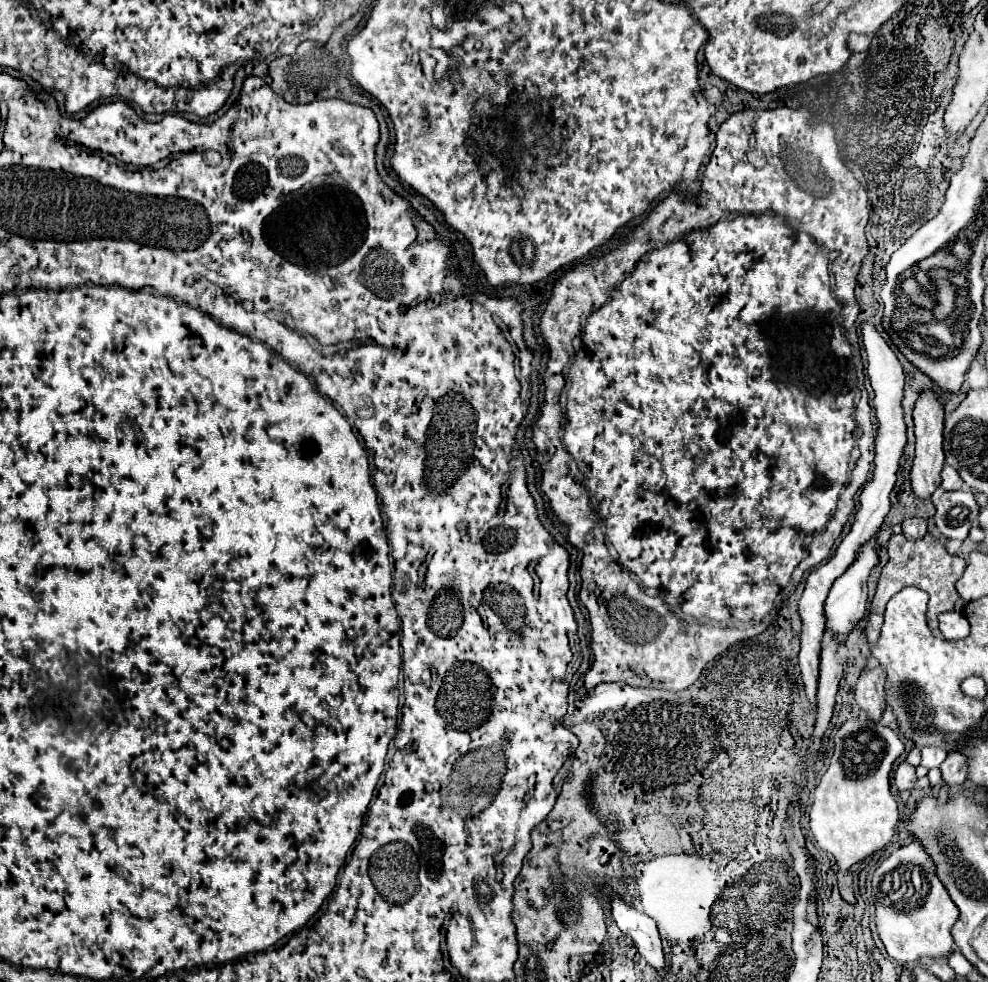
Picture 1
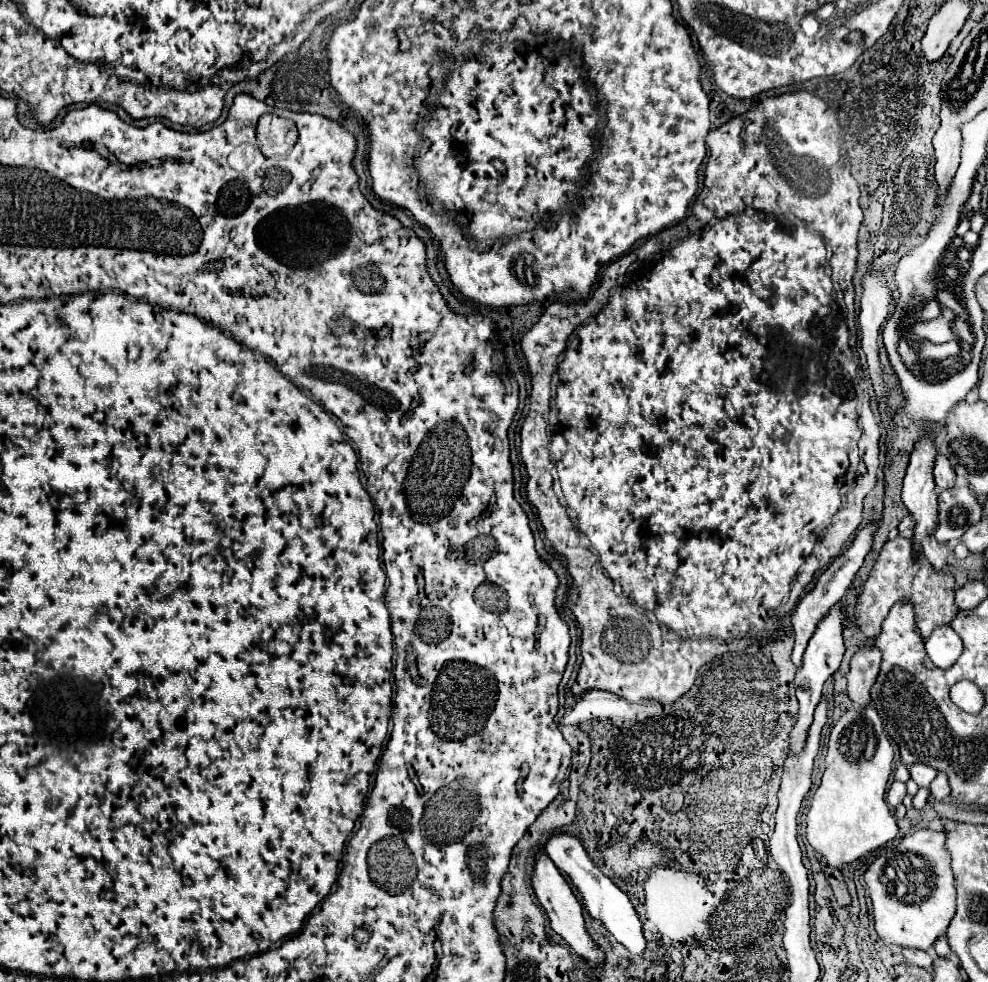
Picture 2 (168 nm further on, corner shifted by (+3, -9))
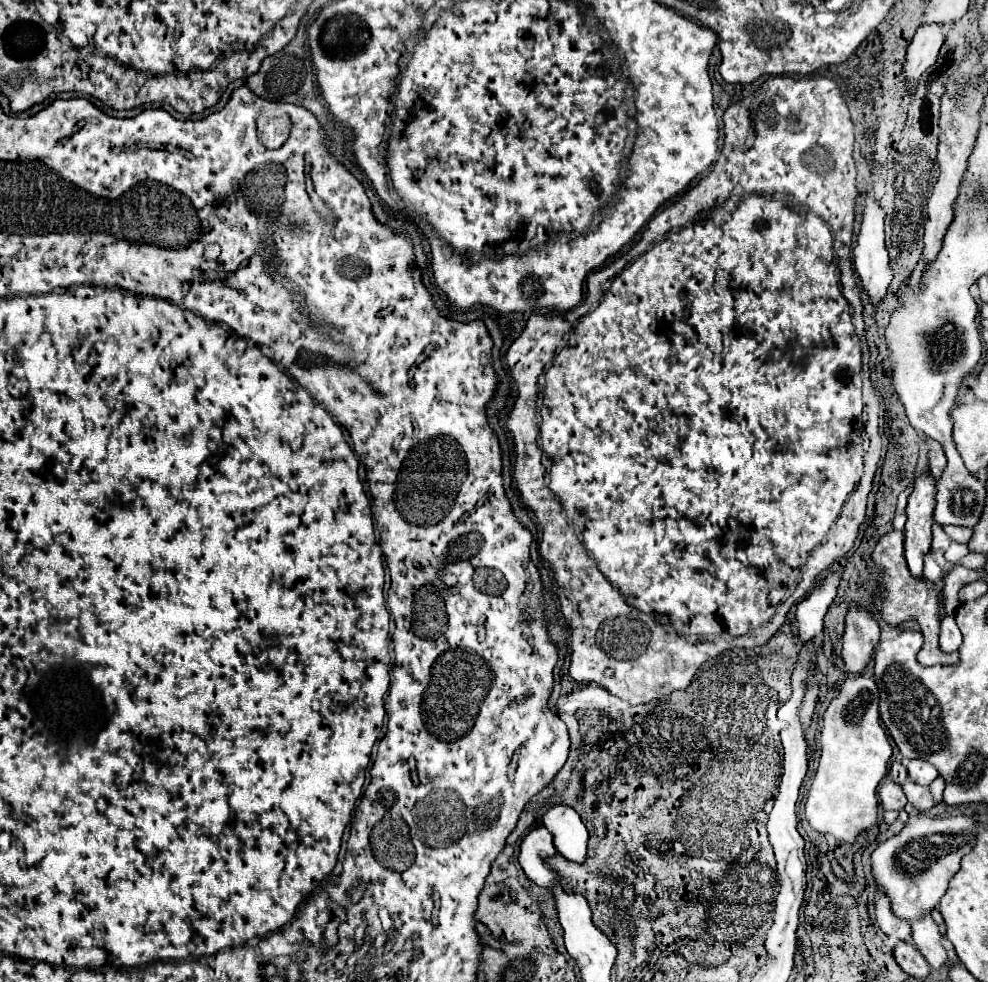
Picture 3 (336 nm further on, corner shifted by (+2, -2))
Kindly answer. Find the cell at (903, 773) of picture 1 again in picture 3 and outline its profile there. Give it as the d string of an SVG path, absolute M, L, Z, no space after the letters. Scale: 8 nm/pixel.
M885 781L881 787L879 787L879 801L881 801L881 807L887 811L887 809L895 809L895 811L901 811L905 805L907 805L907 799L905 799L905 793L901 789L901 785L893 783L893 781Z

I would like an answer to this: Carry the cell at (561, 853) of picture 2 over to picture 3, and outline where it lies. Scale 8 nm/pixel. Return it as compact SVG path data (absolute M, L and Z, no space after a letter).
M553 805L543 815L543 825L555 837L555 849L575 863L585 861L587 853L587 827L583 825L579 813L569 805Z

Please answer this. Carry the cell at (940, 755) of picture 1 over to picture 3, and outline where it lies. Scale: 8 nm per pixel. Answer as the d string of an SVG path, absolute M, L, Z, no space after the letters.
M911 759L907 771L909 771L909 779L917 785L931 785L931 781L939 775L937 769L931 763L925 763L923 759Z

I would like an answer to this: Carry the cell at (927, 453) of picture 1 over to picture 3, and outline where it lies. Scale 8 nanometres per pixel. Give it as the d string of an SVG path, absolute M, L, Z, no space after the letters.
M929 471L915 479L915 489L907 503L907 523L905 523L905 559L913 577L923 573L923 557L931 547L931 525L935 509L935 481Z

